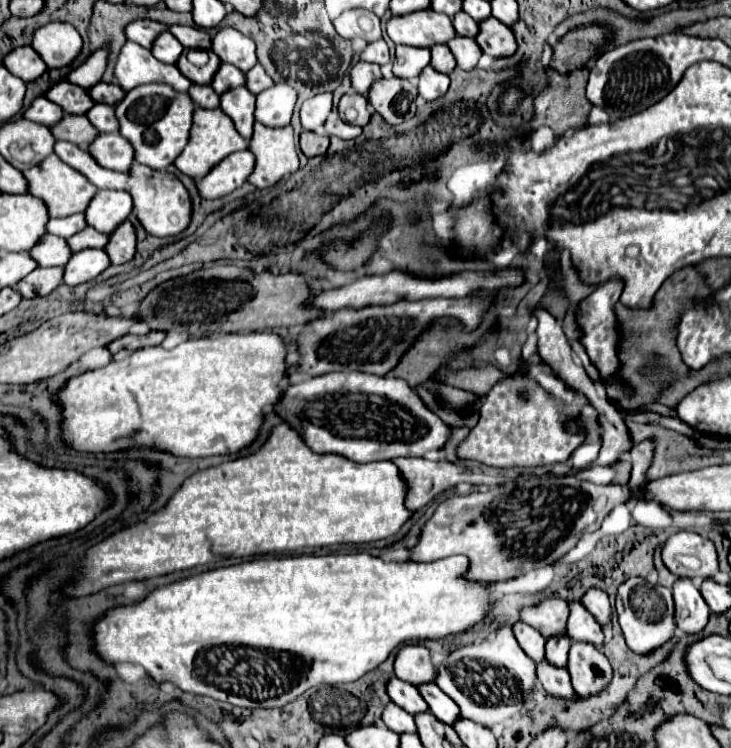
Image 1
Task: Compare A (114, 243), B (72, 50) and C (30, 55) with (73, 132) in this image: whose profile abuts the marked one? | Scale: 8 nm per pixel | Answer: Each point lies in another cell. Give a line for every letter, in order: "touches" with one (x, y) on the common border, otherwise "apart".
A: apart
B: apart
C: apart

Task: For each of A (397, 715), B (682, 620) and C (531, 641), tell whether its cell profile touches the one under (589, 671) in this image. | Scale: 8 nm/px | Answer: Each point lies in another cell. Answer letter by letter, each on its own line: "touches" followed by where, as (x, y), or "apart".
A: apart
B: apart
C: apart

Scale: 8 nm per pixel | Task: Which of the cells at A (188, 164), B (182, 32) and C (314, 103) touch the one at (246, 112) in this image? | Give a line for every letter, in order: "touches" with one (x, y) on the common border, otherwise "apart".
A: touches (233, 124)
B: apart
C: apart

